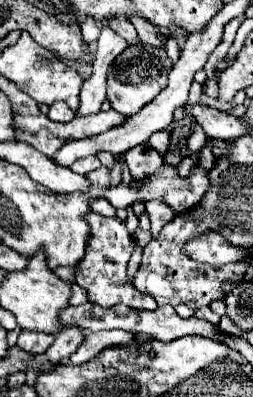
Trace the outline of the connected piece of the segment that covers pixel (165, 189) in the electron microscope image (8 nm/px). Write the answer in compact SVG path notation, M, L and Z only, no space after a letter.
M163 163L155 173L147 175L145 179L139 179L139 181L133 181L129 185L115 185L115 187L109 187L105 189L99 197L101 199L107 199L115 209L127 209L127 207L133 207L133 203L141 201L141 203L149 203L149 201L161 201L165 203L175 217L179 215L185 215L185 213L191 213L195 211L199 205L201 205L201 199L203 195L209 191L209 177L207 177L207 171L201 169L199 165L193 165L191 167L191 173L187 177L179 177L177 173L177 167L169 165L169 163Z

